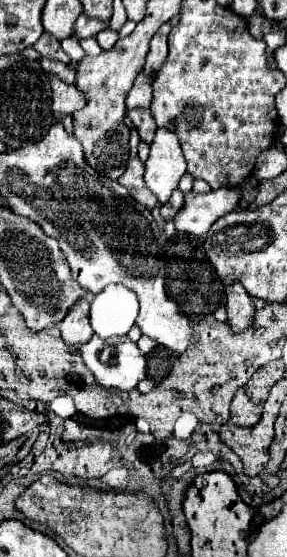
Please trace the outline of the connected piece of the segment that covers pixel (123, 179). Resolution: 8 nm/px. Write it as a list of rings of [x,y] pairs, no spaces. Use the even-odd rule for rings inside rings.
[[[131,129],[131,153],[129,153],[129,163],[125,173],[119,177],[119,183],[133,195],[135,201],[139,201],[141,205],[145,205],[147,209],[153,209],[155,205],[159,205],[157,197],[145,187],[143,181],[143,163],[137,155],[137,145],[139,145],[139,133],[135,129]]]

